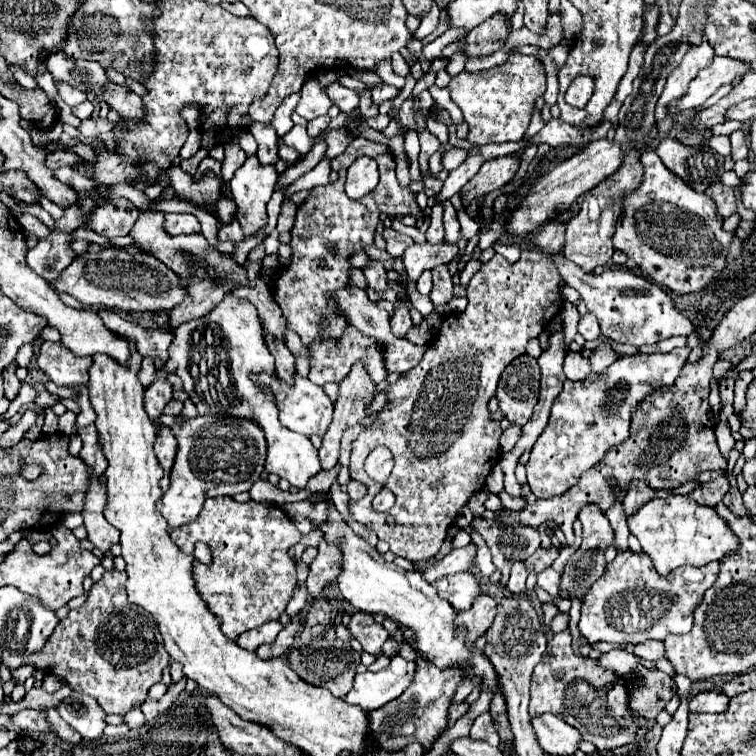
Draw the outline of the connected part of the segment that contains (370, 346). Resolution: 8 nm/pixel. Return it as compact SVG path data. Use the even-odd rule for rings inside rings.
M348 325L344 329L344 335L340 335L340 339L318 339L316 343L312 343L312 347L308 347L308 351L310 351L310 373L308 373L308 379L312 383L316 383L316 385L340 383L342 379L348 377L348 371L352 369L356 359L364 359L364 369L368 371L368 377L372 377L372 383L380 385L388 377L388 371L384 367L382 349L380 349L378 341L374 337L368 337L362 331L354 329L352 325Z

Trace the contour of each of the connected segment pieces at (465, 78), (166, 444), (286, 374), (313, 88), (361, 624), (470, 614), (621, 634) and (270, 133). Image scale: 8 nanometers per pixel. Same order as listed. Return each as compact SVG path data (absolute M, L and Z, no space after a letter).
M510 55L500 67L478 71L478 73L458 73L450 79L450 97L464 113L470 125L470 143L482 147L486 143L520 141L528 129L534 101L546 91L546 73L540 61L526 55Z
M162 427L160 435L156 437L154 443L154 453L158 457L160 467L164 469L164 475L170 473L170 467L174 463L174 455L176 455L176 439L170 433L170 427Z
M264 333L264 343L266 343L268 351L272 353L272 357L276 361L276 375L280 379L284 379L286 383L292 383L292 377L294 377L294 355L286 347L286 343L278 341L278 339L272 339L272 335L268 335L268 333Z
M308 77L308 81L302 87L302 97L296 106L295 112L310 121L318 116L326 115L330 109L330 99L320 91L320 85L316 77Z
M360 611L352 615L352 619L348 623L348 629L360 641L362 649L366 653L372 653L372 655L380 653L380 647L388 637L388 631L380 623L376 623L372 615L360 613Z
M482 593L468 611L462 611L456 615L456 621L460 623L460 627L468 629L468 647L474 647L474 641L488 631L496 615L496 605L498 603L494 597L488 597L486 593Z
M630 549L618 551L616 559L608 563L606 573L592 583L582 599L582 617L578 623L580 633L588 643L630 643L638 645L646 639L664 641L668 633L688 633L692 629L692 613L700 605L706 589L718 577L718 563L704 567L680 567L668 577L656 573L652 561L644 553Z
M254 123L250 127L250 133L254 135L254 139L258 141L258 153L256 157L260 159L260 163L276 163L278 161L278 147L276 147L276 141L278 141L278 135L274 131L272 125L268 123Z

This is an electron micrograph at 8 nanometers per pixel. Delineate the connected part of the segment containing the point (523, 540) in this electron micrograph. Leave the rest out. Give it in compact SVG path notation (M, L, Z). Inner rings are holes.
M490 519L484 523L484 527L476 529L482 533L492 551L492 563L502 573L500 585L506 587L512 563L528 559L540 547L540 533L532 527L498 527Z

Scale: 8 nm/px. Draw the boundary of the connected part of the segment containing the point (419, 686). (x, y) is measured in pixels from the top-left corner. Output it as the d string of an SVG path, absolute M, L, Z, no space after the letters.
M400 642L399 647L404 659L417 664L416 679L398 699L368 713L370 731L366 745L384 747L386 751L398 751L400 747L418 741L426 753L428 747L440 737L440 733L448 729L448 707L460 681L464 679L464 671L456 671L456 667L446 667L444 671L440 671L434 663L430 663L430 659L426 659L426 655L414 650L409 644Z

